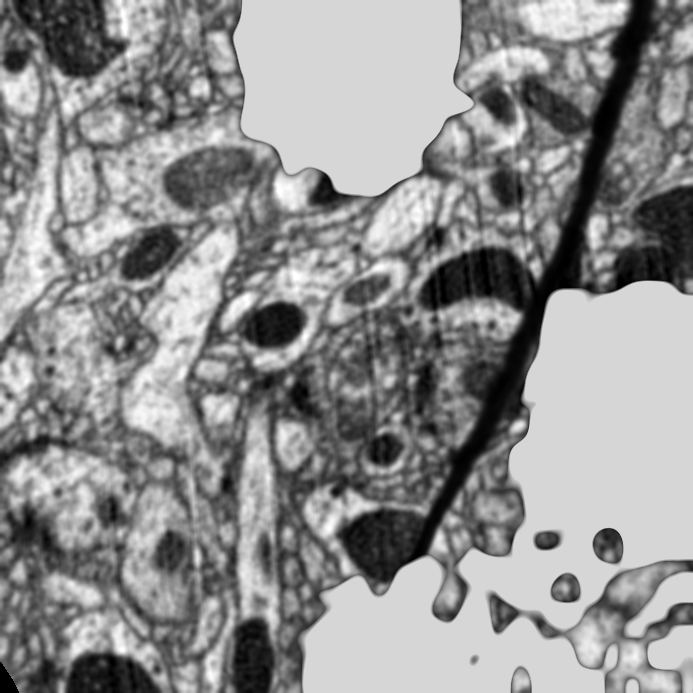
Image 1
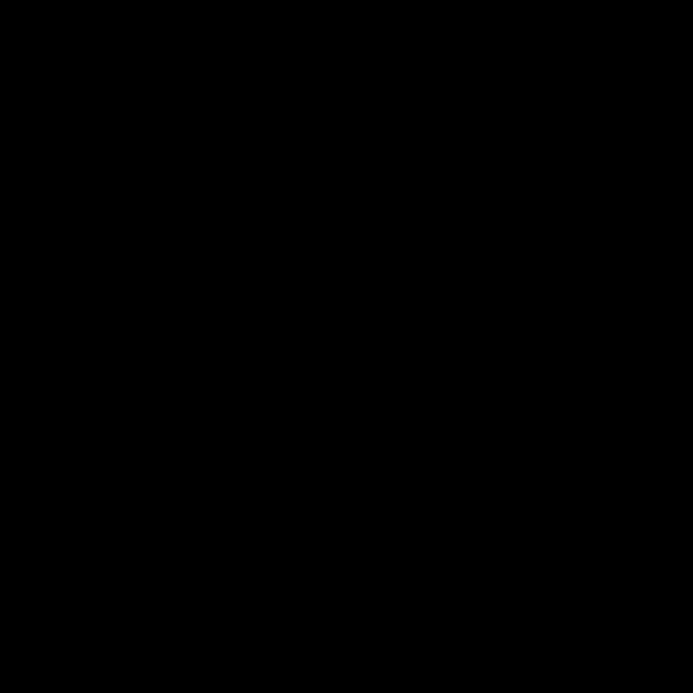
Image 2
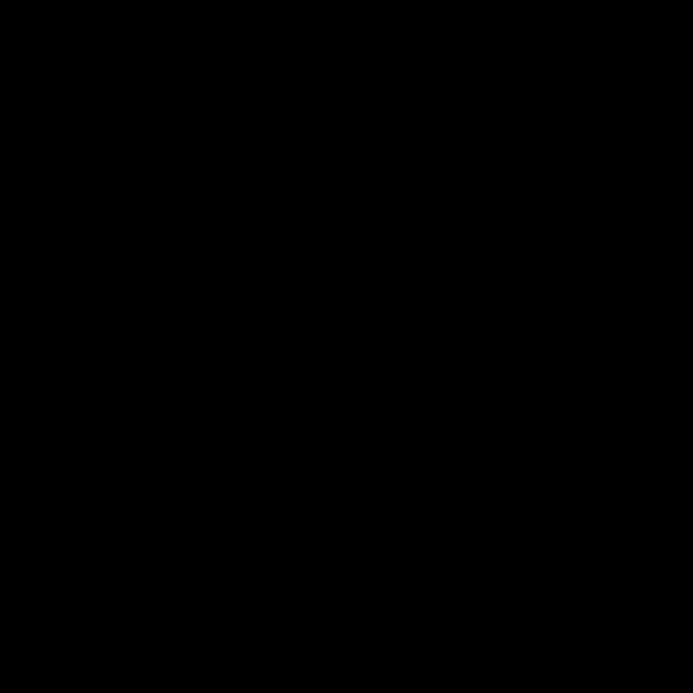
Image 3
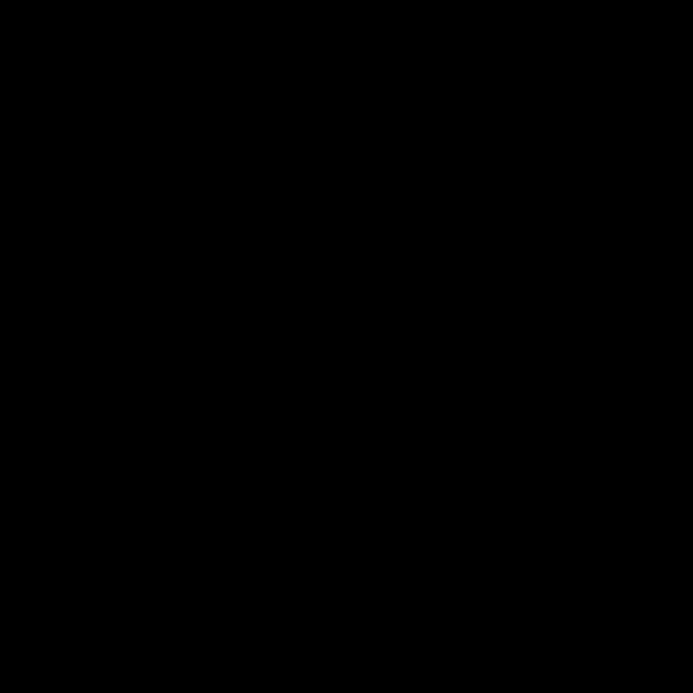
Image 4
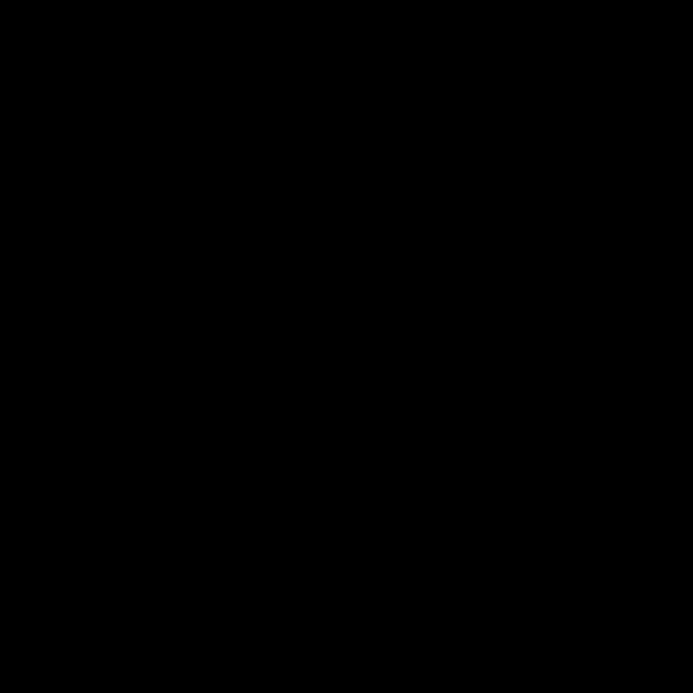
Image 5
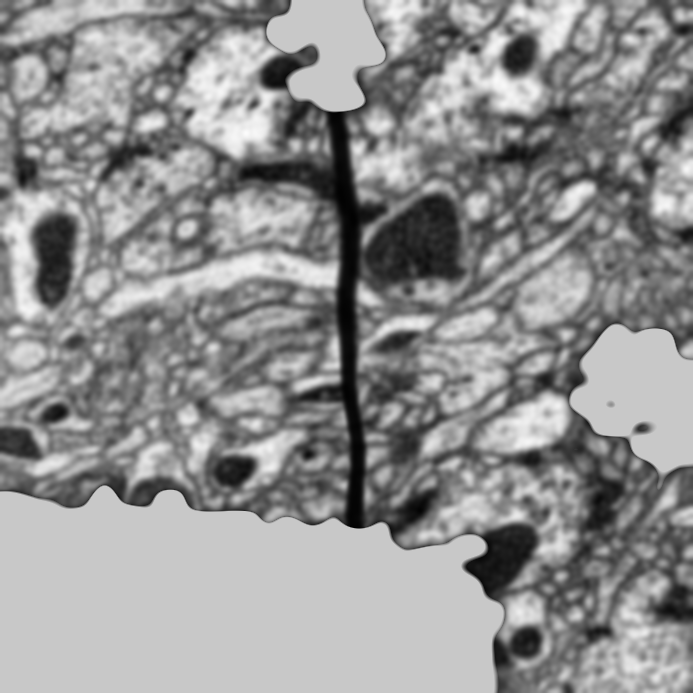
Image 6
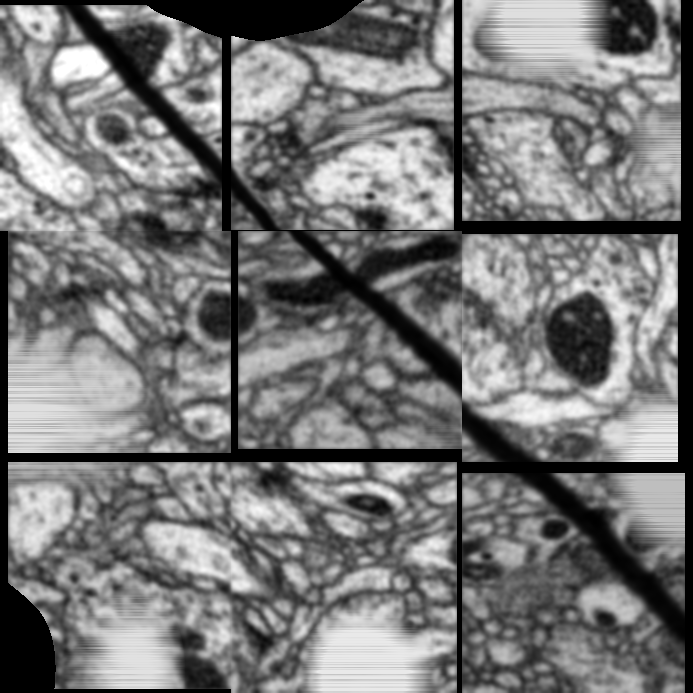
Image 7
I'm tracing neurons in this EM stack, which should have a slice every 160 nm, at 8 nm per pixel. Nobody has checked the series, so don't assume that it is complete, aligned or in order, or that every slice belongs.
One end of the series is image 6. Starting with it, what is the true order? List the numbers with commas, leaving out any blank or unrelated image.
6, 7, 1

